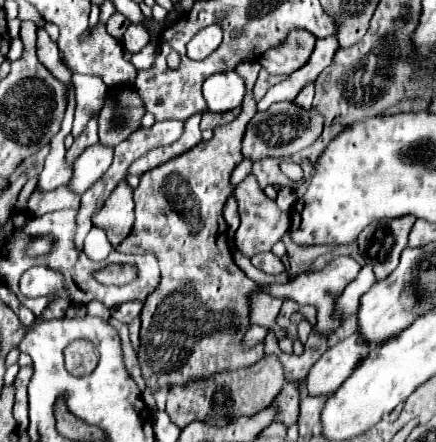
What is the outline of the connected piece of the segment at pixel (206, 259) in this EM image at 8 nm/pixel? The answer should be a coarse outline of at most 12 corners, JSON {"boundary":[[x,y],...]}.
{"boundary":[[256,115],[142,175],[116,247],[154,253],[140,315],[150,389],[250,367],[250,297],[222,207]]}

